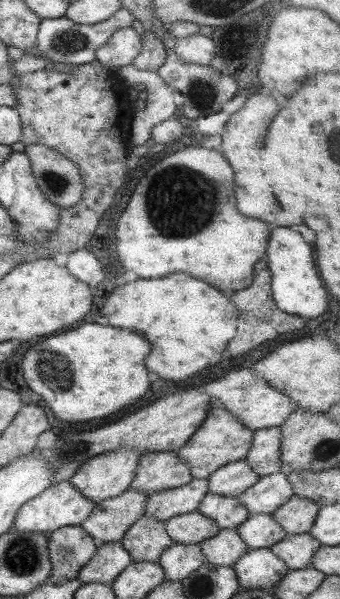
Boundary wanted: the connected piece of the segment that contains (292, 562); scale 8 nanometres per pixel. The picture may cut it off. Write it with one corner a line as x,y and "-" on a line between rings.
310,533
286,534
280,542
273,544
269,549
284,562
288,570
300,570
310,566
312,555
320,545

